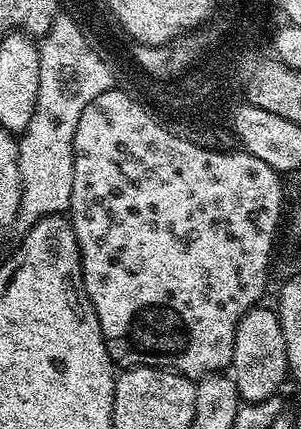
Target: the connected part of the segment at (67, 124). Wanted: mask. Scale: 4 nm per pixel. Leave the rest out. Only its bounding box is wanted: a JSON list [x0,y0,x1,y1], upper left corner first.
[18,16,115,227]

